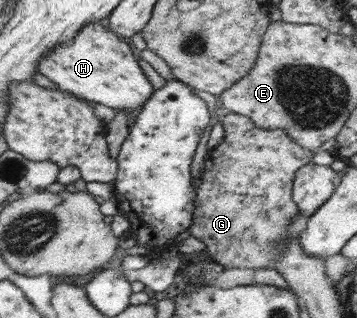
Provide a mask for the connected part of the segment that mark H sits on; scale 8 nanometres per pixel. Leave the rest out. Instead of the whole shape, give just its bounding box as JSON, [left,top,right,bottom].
[39,24,155,113]

